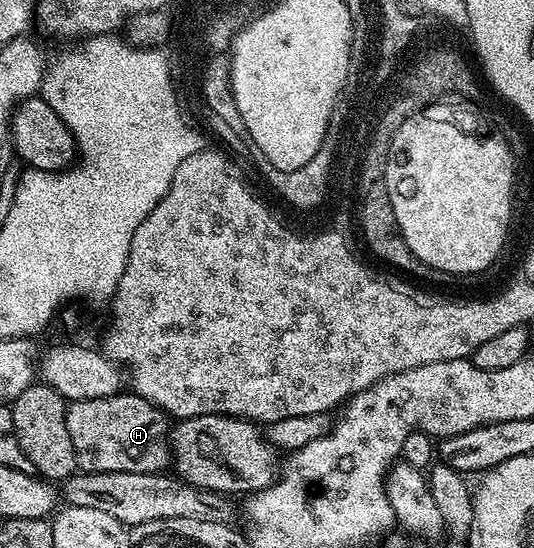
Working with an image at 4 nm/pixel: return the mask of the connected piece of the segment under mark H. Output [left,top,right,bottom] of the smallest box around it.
[66,390,170,472]

